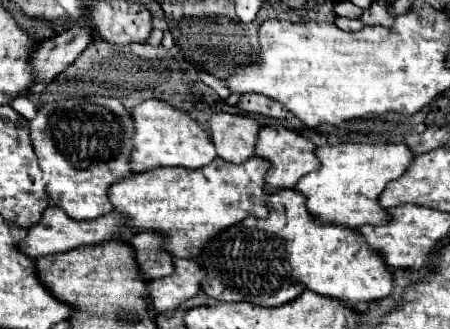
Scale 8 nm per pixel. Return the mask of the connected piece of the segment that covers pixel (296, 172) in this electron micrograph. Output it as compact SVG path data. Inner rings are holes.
M269 125L269 127L259 129L257 143L255 143L255 155L271 163L265 173L267 189L293 189L303 175L307 175L319 167L313 143L301 135L295 135L293 131L281 127L281 125Z

